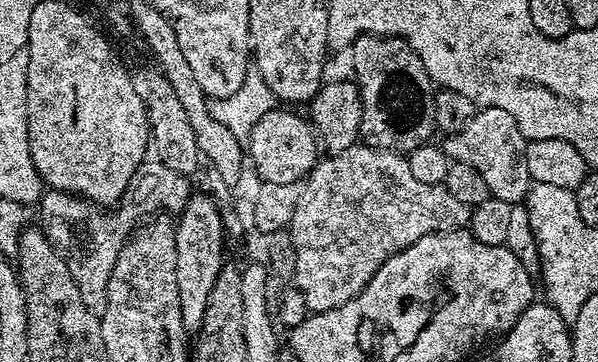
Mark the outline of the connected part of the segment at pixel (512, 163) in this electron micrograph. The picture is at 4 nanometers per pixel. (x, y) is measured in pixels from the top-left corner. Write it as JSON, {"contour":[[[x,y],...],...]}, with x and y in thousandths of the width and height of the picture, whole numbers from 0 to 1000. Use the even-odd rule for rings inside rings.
{"contour":[[[803,296],[796,315],[766,362],[758,362],[741,387],[739,403],[759,450],[793,456],[816,514],[818,541],[855,564],[875,564],[886,525],[886,492],[873,436],[873,376],[860,323],[846,301]],[[870,395],[870,401],[868,401]],[[868,401],[868,412],[863,403]]]}

